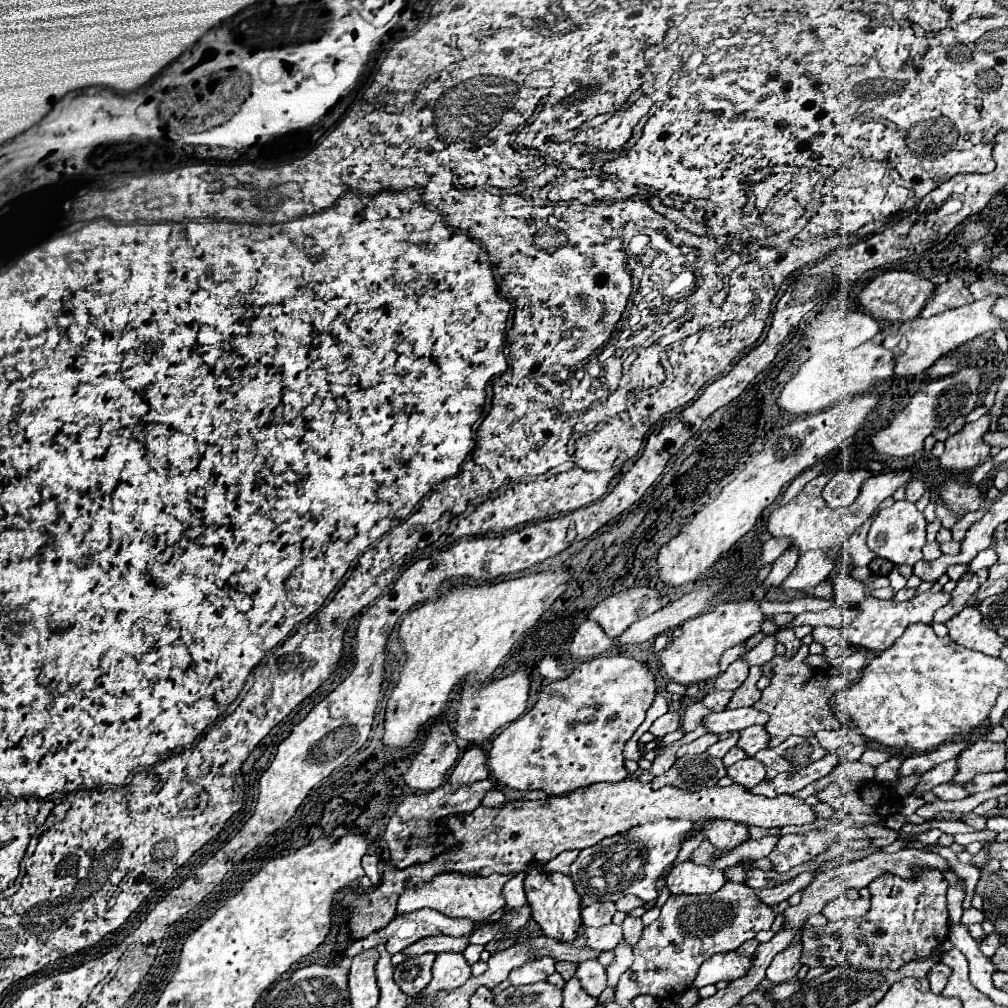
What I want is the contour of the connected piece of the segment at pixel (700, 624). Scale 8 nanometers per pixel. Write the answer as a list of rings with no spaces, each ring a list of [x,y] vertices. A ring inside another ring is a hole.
[[[735,600],[735,602],[721,602],[711,610],[683,622],[681,638],[673,638],[671,644],[661,652],[661,664],[669,678],[677,684],[697,684],[719,674],[719,660],[721,654],[741,642],[747,642],[757,630],[761,630],[763,620],[757,620],[757,600]]]

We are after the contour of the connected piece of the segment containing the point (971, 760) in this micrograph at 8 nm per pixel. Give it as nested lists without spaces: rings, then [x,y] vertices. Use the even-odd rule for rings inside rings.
[[[977,740],[971,748],[965,748],[957,758],[957,774],[953,776],[953,784],[965,786],[979,774],[999,772],[1005,766],[1005,744],[995,744],[987,740]]]

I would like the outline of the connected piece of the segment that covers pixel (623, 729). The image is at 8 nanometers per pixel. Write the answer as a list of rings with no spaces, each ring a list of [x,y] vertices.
[[[609,654],[609,656],[597,656],[597,658],[589,660],[589,662],[583,662],[565,680],[555,680],[555,682],[547,684],[539,692],[539,700],[535,702],[535,706],[529,712],[525,712],[523,718],[511,722],[507,728],[503,728],[503,732],[493,740],[491,750],[489,750],[489,758],[487,758],[489,774],[495,778],[495,784],[499,788],[507,786],[507,788],[513,788],[513,790],[543,790],[549,796],[567,794],[571,790],[577,790],[577,788],[583,788],[583,786],[589,786],[589,784],[597,784],[597,782],[621,782],[621,780],[625,780],[629,776],[629,772],[627,772],[627,768],[623,764],[623,746],[633,736],[637,726],[645,720],[645,712],[651,706],[655,694],[657,694],[657,686],[655,686],[653,672],[649,670],[647,664],[643,664],[643,662],[635,660],[635,658],[627,658],[627,656],[621,656],[621,654]]]

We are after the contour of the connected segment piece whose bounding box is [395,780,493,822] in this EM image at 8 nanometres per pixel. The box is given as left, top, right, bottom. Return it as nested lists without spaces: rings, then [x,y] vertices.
[[[481,780],[471,786],[460,786],[457,790],[453,790],[449,784],[443,784],[433,792],[407,796],[399,804],[395,814],[401,818],[401,822],[419,818],[437,820],[451,814],[469,814],[477,806],[481,806],[485,792],[491,788],[491,780]]]

